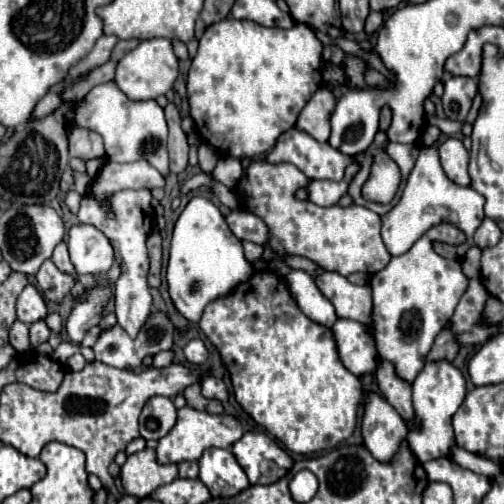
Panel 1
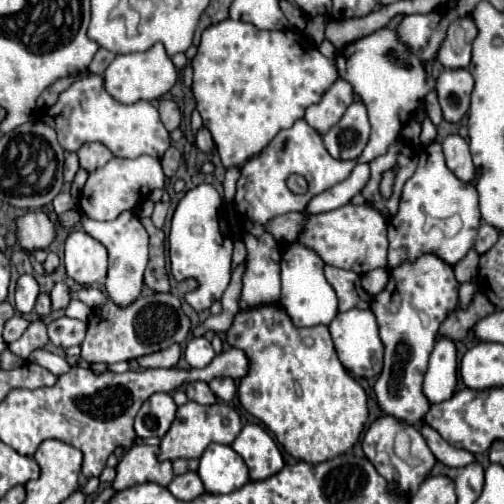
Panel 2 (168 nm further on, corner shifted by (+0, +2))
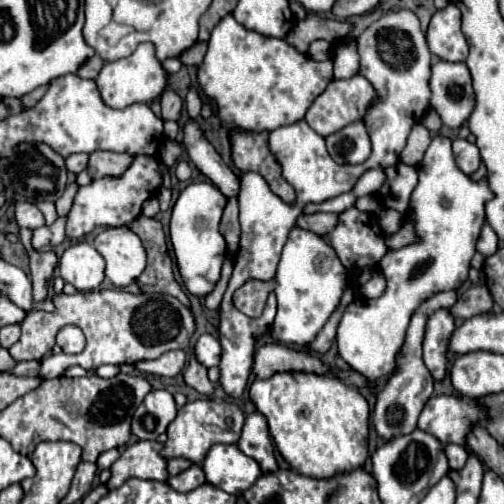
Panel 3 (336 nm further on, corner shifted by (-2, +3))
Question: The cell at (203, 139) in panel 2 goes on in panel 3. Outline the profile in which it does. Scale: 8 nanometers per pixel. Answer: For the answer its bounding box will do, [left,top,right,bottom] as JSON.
[186,88,203,118]

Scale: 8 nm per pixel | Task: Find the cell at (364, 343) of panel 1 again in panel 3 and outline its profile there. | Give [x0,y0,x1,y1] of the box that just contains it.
[337,136,494,380]

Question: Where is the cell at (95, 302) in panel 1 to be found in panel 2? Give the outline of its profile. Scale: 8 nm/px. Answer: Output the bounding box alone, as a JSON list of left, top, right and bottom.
[48,315,86,349]

